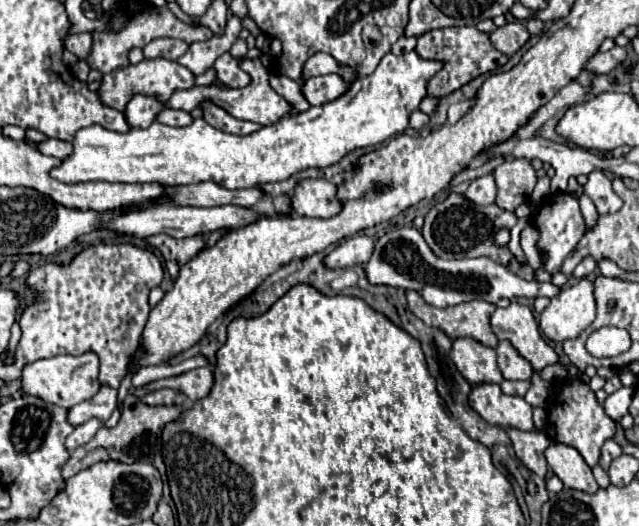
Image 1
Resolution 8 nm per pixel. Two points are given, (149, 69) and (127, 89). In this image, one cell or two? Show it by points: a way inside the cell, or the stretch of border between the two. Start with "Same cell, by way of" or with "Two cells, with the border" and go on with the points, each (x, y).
Same cell, by way of (129, 80)

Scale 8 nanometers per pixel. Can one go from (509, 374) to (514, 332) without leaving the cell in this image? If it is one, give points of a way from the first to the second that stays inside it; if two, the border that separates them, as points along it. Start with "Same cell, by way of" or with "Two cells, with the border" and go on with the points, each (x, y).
Two cells, with the border (499, 341), (508, 340), (520, 353), (520, 356), (523, 356), (530, 362), (534, 374)

